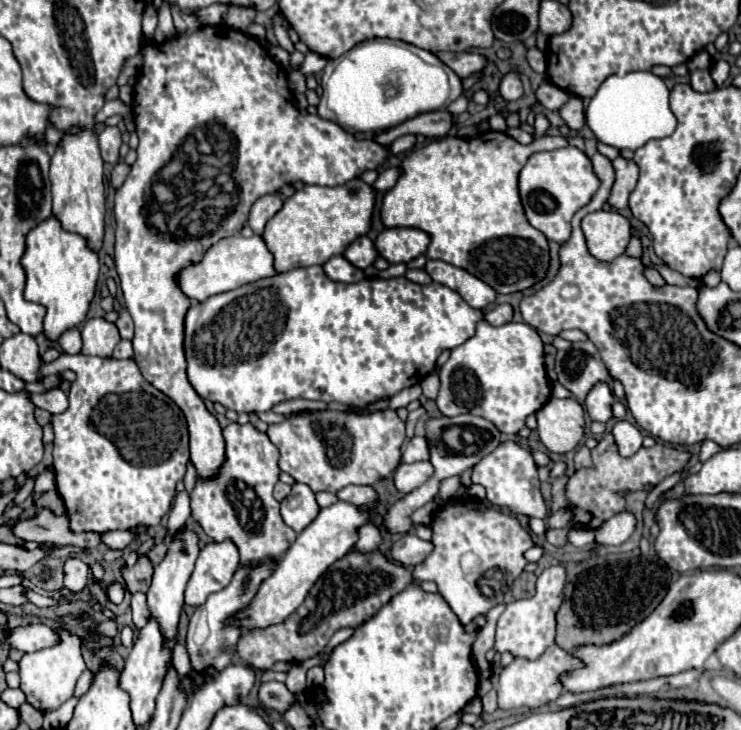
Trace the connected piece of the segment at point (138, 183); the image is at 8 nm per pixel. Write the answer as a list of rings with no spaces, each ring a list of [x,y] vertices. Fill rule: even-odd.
[[[204,26],[188,36],[174,36],[172,40],[166,40],[166,42],[148,42],[146,46],[142,46],[142,70],[140,70],[140,76],[138,76],[138,82],[134,86],[134,106],[132,106],[132,114],[134,114],[134,120],[136,120],[136,134],[140,138],[140,144],[138,144],[138,158],[126,178],[126,182],[122,184],[120,190],[116,190],[116,198],[114,198],[114,216],[116,216],[116,252],[114,252],[114,260],[116,260],[116,270],[118,270],[118,276],[120,276],[120,286],[122,286],[122,292],[124,292],[124,304],[136,324],[136,334],[134,334],[134,362],[138,364],[142,376],[152,384],[156,386],[160,392],[164,392],[168,398],[172,398],[178,408],[184,412],[186,416],[186,422],[188,422],[188,430],[190,430],[190,460],[196,468],[196,476],[200,480],[210,480],[210,478],[216,478],[222,464],[226,462],[226,446],[224,446],[224,436],[222,436],[222,428],[218,424],[218,420],[208,412],[208,408],[204,406],[202,398],[196,394],[196,390],[190,386],[188,378],[186,378],[186,358],[184,358],[184,314],[190,306],[190,298],[184,298],[184,294],[180,292],[180,288],[176,286],[176,270],[180,270],[180,266],[190,266],[192,262],[198,262],[204,254],[204,250],[212,244],[216,244],[220,238],[226,238],[226,236],[232,236],[236,232],[242,230],[242,226],[246,226],[246,220],[248,220],[248,210],[252,206],[252,202],[256,202],[256,198],[264,196],[264,194],[272,194],[272,192],[278,192],[284,184],[292,184],[292,182],[304,182],[304,184],[318,184],[318,186],[338,186],[338,184],[344,184],[352,178],[358,178],[362,172],[366,170],[376,170],[380,168],[386,158],[390,156],[388,148],[386,146],[380,146],[376,144],[374,140],[356,140],[350,132],[346,132],[340,124],[336,122],[330,122],[330,120],[322,120],[318,114],[310,116],[310,114],[302,114],[296,104],[294,104],[294,96],[288,88],[288,82],[286,82],[286,72],[280,70],[280,66],[272,60],[272,56],[248,34],[240,32],[240,30],[234,30],[230,26]],[[176,62],[188,62],[198,74],[190,74],[186,82],[180,82],[186,74],[186,70],[182,68],[176,68]]]

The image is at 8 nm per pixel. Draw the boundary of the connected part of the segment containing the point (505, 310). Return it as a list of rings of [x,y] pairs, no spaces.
[[[498,304],[484,314],[484,320],[492,326],[502,326],[502,324],[512,320],[512,306],[510,304]]]

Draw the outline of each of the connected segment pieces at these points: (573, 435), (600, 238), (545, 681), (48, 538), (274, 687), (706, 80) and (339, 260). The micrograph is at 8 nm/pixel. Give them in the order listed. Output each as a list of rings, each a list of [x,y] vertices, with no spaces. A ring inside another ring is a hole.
[[[550,398],[536,416],[540,442],[550,452],[570,452],[584,438],[584,410],[574,398]]]
[[[592,212],[582,218],[582,232],[586,236],[588,252],[604,262],[624,254],[630,238],[630,222],[618,212]]]
[[[556,644],[548,646],[546,652],[540,658],[536,658],[536,660],[514,658],[500,672],[498,708],[500,710],[516,710],[516,708],[522,708],[522,706],[540,708],[540,706],[550,704],[552,700],[556,700],[562,694],[560,684],[558,684],[558,676],[564,670],[570,670],[570,668],[576,668],[576,666],[580,666],[580,662],[576,662],[576,658],[572,658],[566,650],[560,650]]]
[[[42,508],[36,516],[16,520],[12,524],[16,538],[56,544],[56,546],[74,546],[74,548],[92,548],[100,544],[100,534],[96,532],[72,532],[68,514],[56,516],[52,510]]]
[[[264,682],[264,684],[260,686],[258,698],[260,698],[260,702],[262,702],[266,708],[276,710],[276,712],[280,712],[280,714],[294,704],[294,696],[292,696],[292,692],[286,688],[284,682]]]
[[[694,70],[694,72],[690,74],[690,78],[692,78],[692,80],[690,80],[690,86],[692,86],[696,92],[710,92],[710,90],[716,88],[709,70]]]
[[[344,256],[330,258],[322,268],[324,268],[326,276],[334,282],[358,282],[364,276],[362,270],[356,270]]]

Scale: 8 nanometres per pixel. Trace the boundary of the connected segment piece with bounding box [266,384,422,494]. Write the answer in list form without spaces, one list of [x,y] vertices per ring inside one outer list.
[[[410,386],[390,398],[390,408],[372,414],[354,412],[298,412],[286,422],[270,424],[266,434],[280,450],[278,466],[288,472],[296,482],[310,486],[312,492],[340,492],[350,484],[376,484],[390,476],[400,464],[400,448],[406,440],[404,422],[396,410],[406,408],[412,400],[420,398],[422,388]]]

